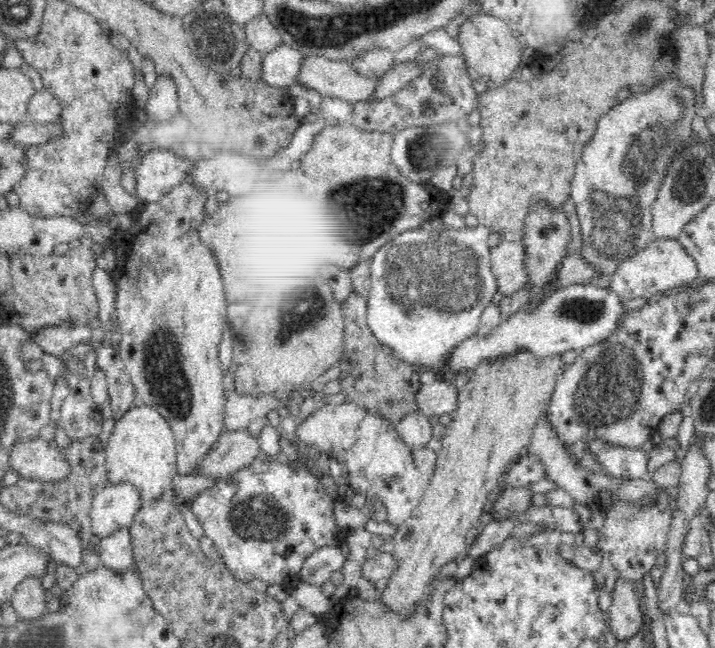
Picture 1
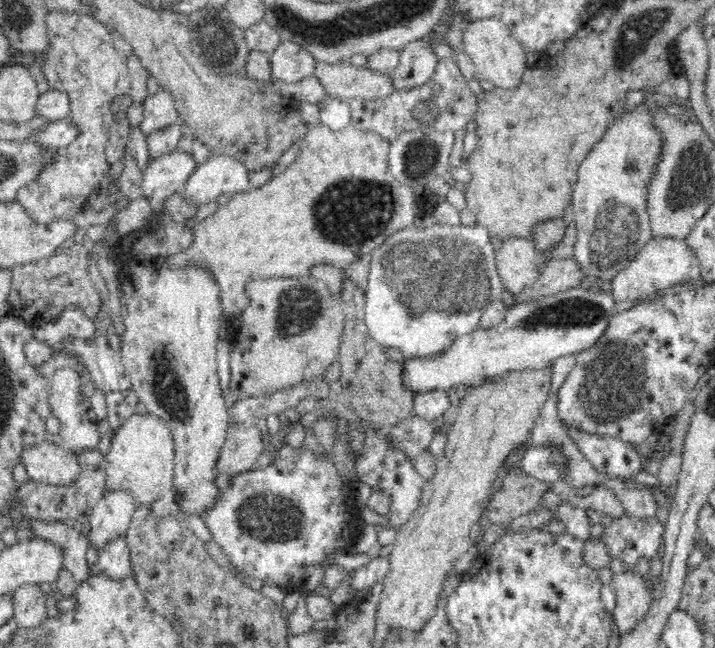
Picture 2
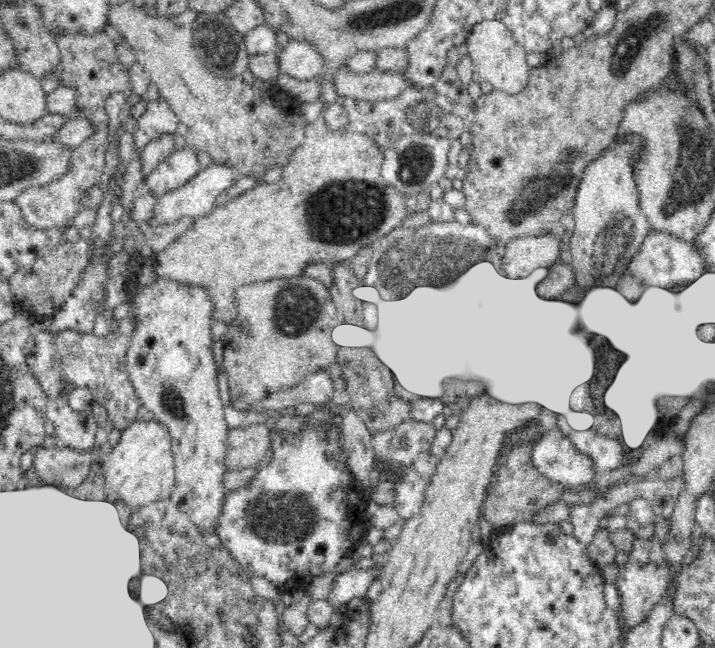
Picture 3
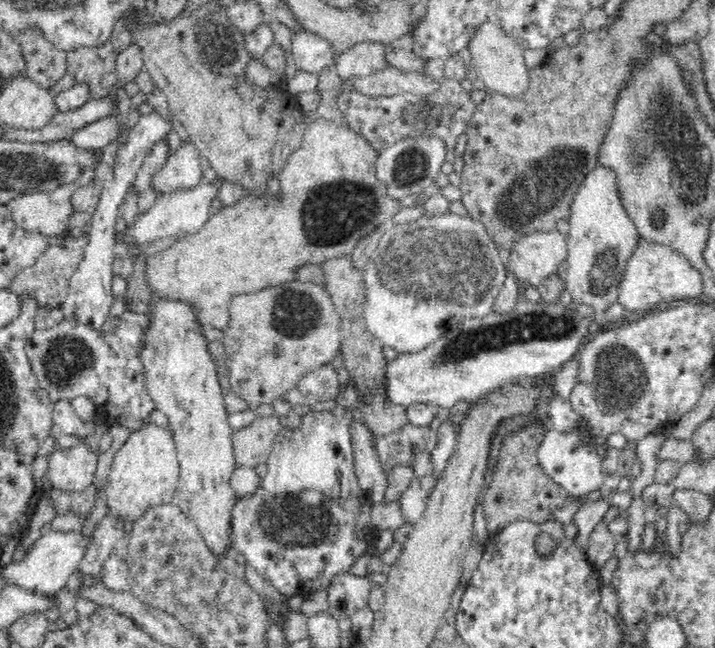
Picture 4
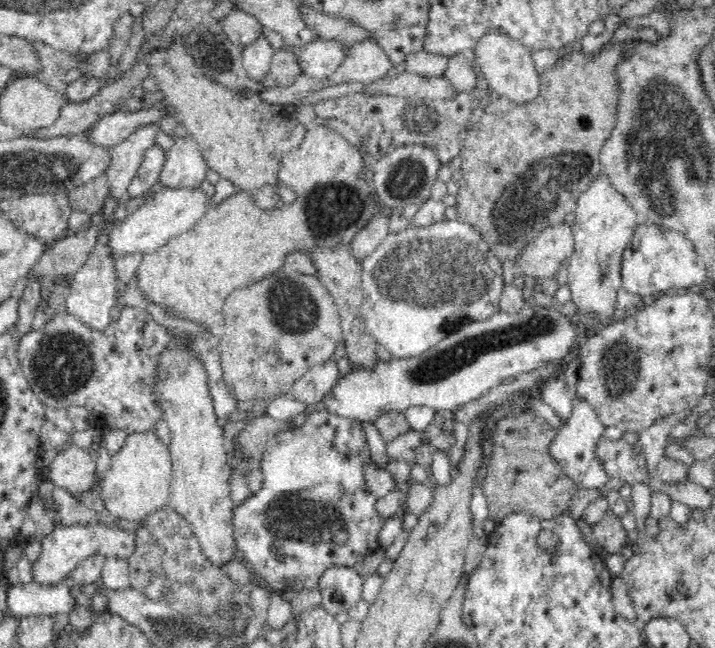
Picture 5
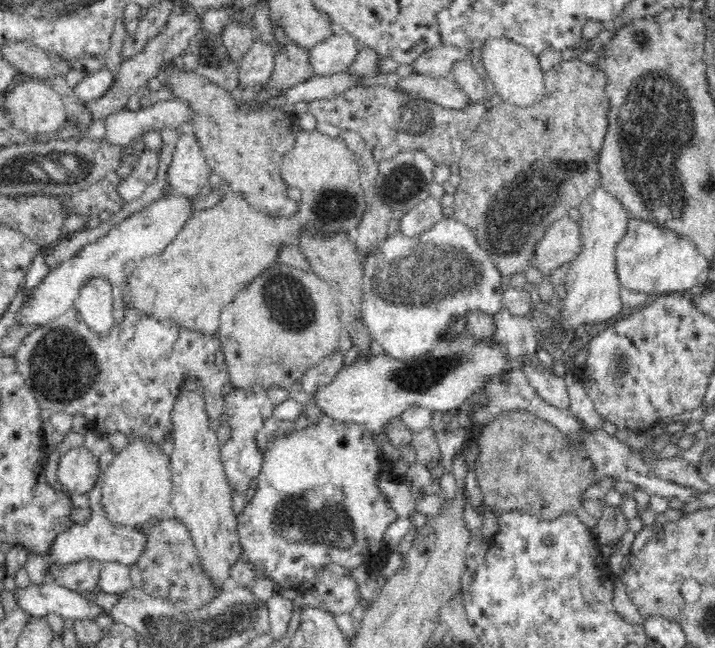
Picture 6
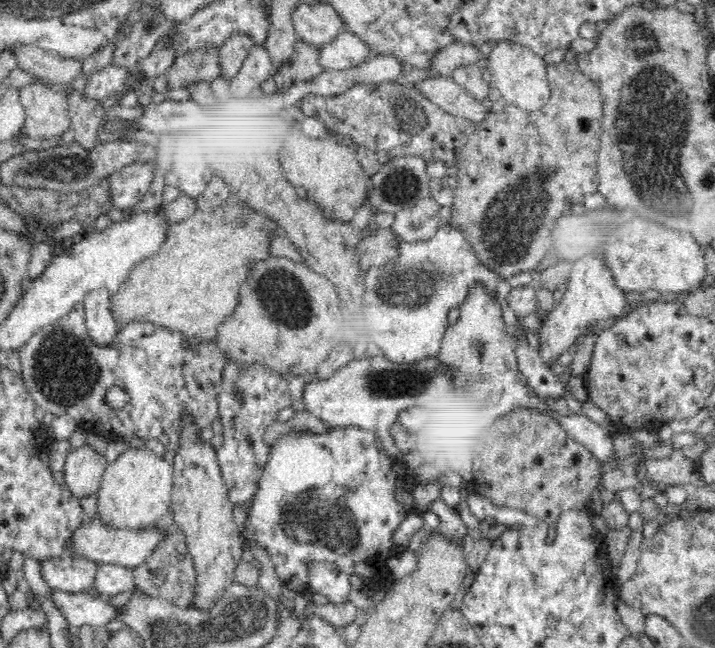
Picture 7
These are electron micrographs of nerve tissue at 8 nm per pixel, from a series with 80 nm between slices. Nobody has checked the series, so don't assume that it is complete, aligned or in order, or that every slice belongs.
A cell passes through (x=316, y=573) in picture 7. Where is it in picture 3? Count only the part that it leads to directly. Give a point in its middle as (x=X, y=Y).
(x=353, y=584)

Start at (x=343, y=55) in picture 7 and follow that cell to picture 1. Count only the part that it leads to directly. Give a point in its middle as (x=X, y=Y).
(x=279, y=66)

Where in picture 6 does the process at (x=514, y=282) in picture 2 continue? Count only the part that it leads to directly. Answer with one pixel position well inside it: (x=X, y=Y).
(x=559, y=245)

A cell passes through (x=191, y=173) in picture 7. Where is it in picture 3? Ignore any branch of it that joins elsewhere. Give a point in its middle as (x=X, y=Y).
(x=175, y=171)

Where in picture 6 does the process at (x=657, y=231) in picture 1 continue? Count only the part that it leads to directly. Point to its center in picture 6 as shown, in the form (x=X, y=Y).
(x=670, y=157)

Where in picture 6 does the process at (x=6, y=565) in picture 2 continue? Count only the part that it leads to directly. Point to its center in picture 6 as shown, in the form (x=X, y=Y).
(x=98, y=539)

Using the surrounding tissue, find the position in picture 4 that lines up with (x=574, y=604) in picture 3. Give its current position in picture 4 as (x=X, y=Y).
(x=567, y=608)

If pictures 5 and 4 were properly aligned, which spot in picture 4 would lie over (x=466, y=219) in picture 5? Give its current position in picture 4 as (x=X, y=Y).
(x=466, y=213)

